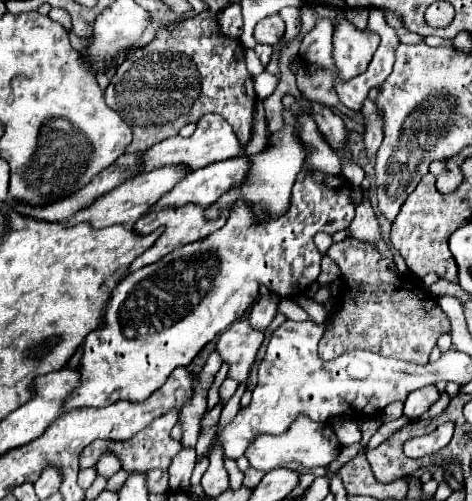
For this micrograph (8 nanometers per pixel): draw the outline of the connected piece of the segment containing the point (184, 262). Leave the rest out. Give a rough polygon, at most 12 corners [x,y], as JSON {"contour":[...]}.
{"contour":[[306,160],[282,216],[132,272],[90,332],[66,410],[146,400],[266,284],[304,296],[314,234],[350,226]]}

